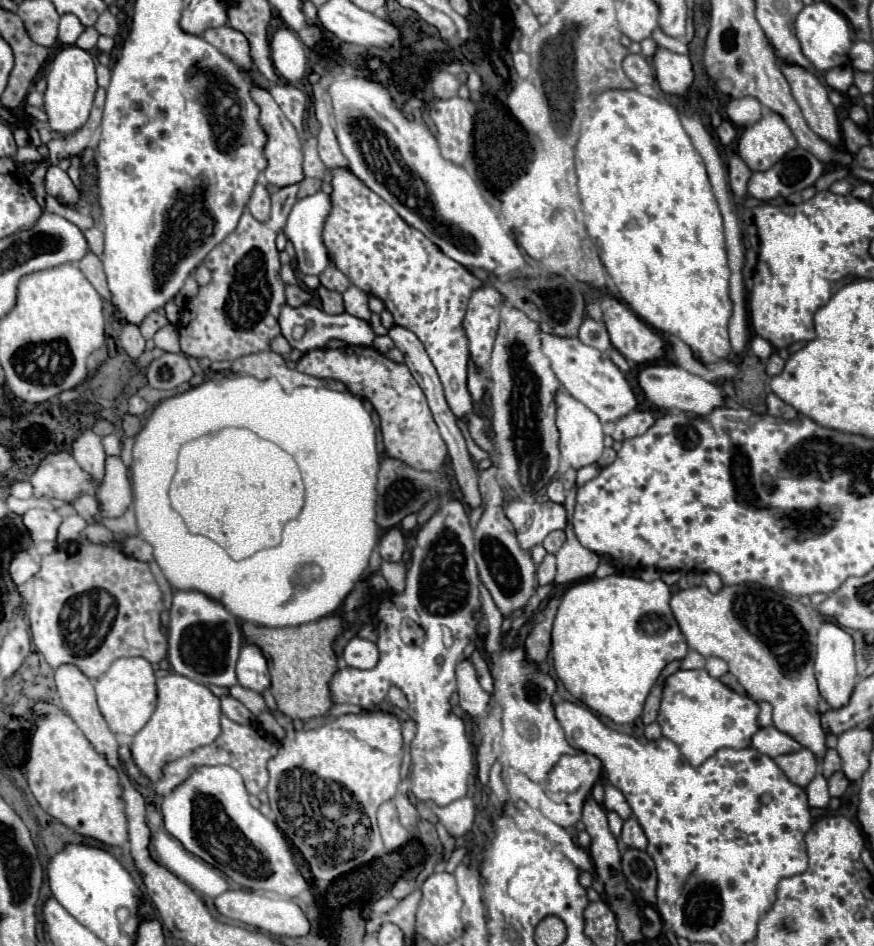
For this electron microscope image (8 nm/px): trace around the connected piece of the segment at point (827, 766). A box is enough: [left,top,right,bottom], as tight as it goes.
[820,750,842,778]

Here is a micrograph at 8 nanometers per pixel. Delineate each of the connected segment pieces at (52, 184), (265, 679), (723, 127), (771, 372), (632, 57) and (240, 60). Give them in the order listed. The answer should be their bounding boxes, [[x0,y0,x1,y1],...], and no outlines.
[[44,164,78,206],[236,644,270,694],[716,120,736,146],[766,352,784,376],[622,54,654,84],[202,24,252,72]]

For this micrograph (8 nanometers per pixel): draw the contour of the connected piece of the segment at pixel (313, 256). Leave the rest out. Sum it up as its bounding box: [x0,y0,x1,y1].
[284,192,330,274]

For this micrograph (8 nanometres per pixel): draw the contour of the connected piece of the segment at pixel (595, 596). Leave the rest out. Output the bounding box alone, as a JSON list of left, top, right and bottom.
[552,574,688,724]

